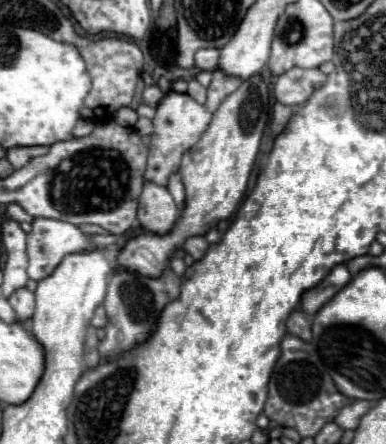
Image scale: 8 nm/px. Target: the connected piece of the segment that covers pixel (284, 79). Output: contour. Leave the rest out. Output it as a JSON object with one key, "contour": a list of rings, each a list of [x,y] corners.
{"contour":[[[292,67],[290,71],[282,73],[276,79],[274,85],[274,95],[280,103],[296,107],[302,105],[314,87],[320,87],[326,81],[326,75],[320,73],[318,69],[302,69],[302,67]]]}

